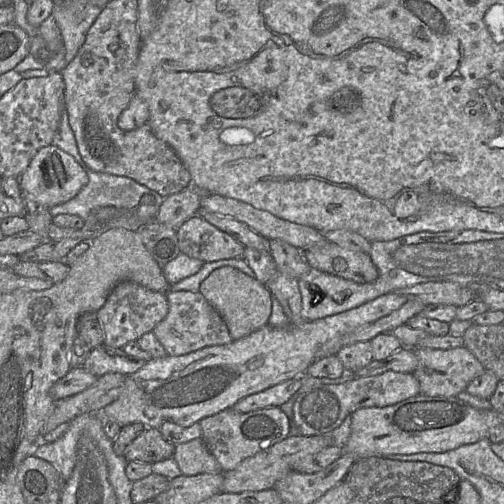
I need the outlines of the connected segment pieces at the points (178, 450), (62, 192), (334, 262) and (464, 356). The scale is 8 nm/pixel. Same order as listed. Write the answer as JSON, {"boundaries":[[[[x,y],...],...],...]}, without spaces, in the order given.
{"boundaries":[[[[201,438],[175,445],[173,457],[185,476],[222,472],[220,464]]],[[[54,145],[42,147],[19,178],[23,194],[46,208],[65,203],[88,183],[88,176],[75,159]]],[[[330,241],[302,252],[312,268],[356,283],[374,282],[379,275],[369,254],[347,250]]],[[[465,346],[451,349],[416,347],[418,364],[413,375],[419,382],[420,394],[428,396],[457,396],[469,383],[484,371],[484,366]]]]}

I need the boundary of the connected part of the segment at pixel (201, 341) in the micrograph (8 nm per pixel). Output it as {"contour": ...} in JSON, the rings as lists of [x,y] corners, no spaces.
{"contour":[[[168,291],[167,300],[168,313],[152,331],[167,355],[182,356],[205,347],[229,344],[233,341],[219,313],[199,292]]]}

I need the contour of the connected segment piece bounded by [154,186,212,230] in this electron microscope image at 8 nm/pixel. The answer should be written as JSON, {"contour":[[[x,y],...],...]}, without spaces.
{"contour":[[[190,186],[177,194],[165,197],[154,222],[177,230],[185,221],[198,215],[200,199],[204,195],[212,194]]]}

